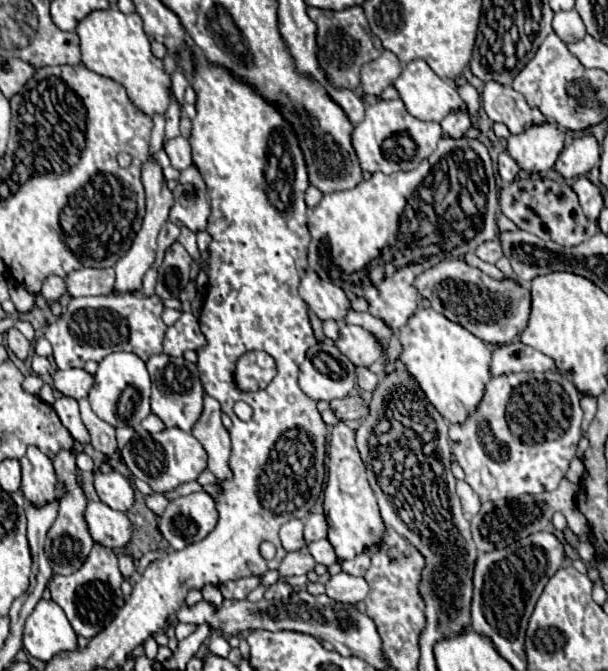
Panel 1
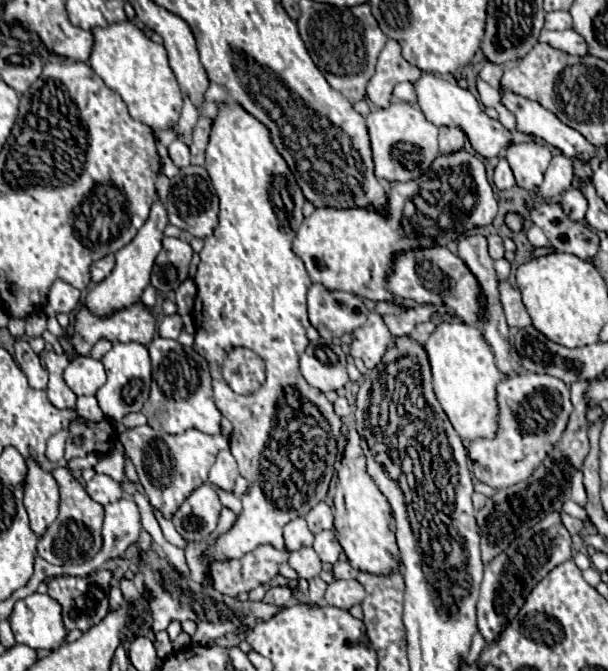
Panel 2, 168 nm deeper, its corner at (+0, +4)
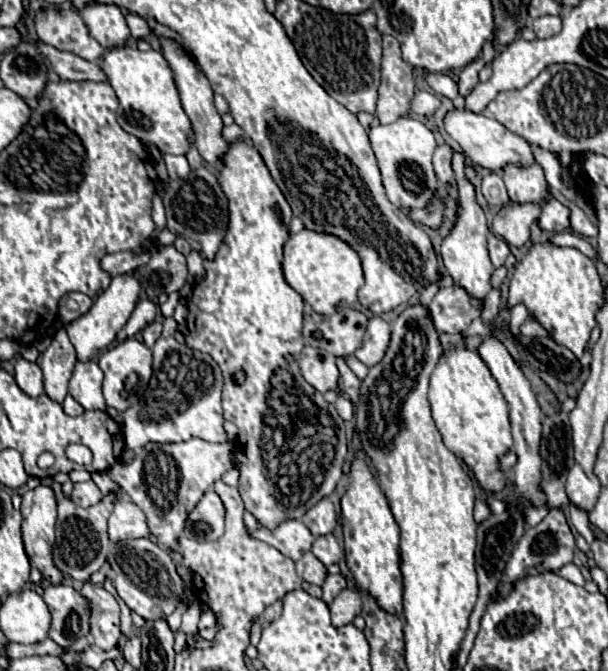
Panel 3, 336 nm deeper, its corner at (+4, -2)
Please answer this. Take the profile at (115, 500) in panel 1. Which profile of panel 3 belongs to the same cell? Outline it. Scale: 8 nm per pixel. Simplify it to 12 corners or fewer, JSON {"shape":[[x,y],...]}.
{"shape":[[88,480],[74,484],[70,496],[78,506],[88,508],[102,502],[104,494]]}

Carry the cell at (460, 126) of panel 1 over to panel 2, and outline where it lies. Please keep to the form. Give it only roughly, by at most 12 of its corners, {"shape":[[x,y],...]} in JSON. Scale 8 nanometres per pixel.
{"shape":[[440,128],[440,152],[464,148],[466,136],[460,128]]}

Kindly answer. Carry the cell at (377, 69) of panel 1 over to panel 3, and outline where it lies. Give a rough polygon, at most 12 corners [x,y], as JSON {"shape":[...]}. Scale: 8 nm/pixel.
{"shape":[[384,36],[376,116],[404,116],[414,94],[412,66],[396,38]]}

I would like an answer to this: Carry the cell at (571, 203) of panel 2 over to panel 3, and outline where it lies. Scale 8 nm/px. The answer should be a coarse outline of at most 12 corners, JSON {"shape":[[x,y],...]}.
{"shape":[[552,198],[538,224],[550,234],[570,228],[570,208]]}

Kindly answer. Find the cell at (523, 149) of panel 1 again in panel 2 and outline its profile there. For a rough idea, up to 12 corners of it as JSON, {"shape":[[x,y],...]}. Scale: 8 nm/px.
{"shape":[[536,140],[514,144],[506,160],[516,184],[534,190],[552,160]]}

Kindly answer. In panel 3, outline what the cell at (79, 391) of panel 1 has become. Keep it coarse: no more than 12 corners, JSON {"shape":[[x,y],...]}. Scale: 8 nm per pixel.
{"shape":[[76,362],[68,394],[86,410],[104,410],[102,370]]}

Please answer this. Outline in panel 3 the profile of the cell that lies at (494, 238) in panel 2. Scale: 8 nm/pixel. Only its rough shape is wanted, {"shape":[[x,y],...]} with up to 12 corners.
{"shape":[[488,236],[490,260],[500,268],[510,254],[504,240]]}

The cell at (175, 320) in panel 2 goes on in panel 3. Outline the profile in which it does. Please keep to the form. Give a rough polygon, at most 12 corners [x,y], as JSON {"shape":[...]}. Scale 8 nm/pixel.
{"shape":[[152,322],[144,328],[144,344],[152,348],[162,336],[162,324]]}

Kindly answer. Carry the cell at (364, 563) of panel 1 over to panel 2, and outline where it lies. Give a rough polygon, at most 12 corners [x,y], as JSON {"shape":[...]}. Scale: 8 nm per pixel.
{"shape":[[348,562],[334,564],[334,580],[356,578],[354,570]]}

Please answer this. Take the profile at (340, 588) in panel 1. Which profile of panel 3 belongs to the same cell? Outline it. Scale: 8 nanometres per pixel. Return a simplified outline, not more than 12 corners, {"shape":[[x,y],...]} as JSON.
{"shape":[[344,588],[328,608],[332,624],[350,624],[360,614],[356,590]]}

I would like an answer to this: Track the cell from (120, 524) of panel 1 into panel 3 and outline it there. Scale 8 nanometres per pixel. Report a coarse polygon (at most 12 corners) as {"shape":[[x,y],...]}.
{"shape":[[116,500],[108,518],[112,542],[144,538],[146,516],[130,500]]}

